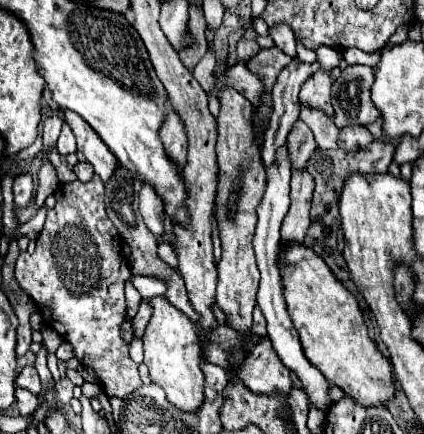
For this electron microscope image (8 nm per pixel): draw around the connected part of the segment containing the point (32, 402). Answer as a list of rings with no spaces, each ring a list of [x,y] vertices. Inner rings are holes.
[[[16,389],[16,405],[18,405],[18,411],[22,417],[32,417],[32,413],[38,407],[38,399],[30,391]]]

